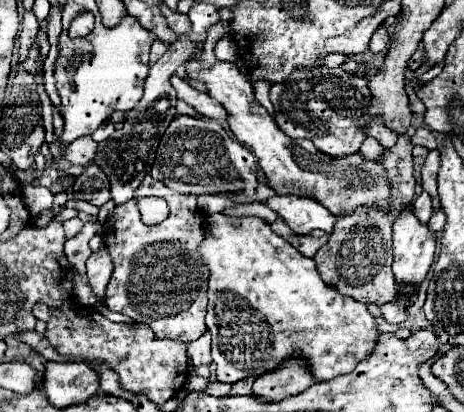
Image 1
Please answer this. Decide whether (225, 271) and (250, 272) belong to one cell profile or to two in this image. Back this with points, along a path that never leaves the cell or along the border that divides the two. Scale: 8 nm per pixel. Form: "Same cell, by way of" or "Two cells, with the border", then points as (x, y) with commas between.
Same cell, by way of (238, 272)

